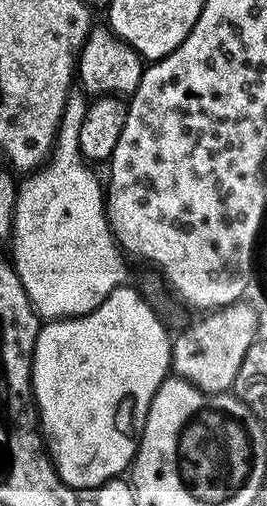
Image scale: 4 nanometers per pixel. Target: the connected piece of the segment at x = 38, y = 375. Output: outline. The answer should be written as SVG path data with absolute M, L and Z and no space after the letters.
M123 285L108 293L104 301L96 309L86 315L76 315L68 319L55 319L46 321L38 328L38 336L34 342L34 353L30 356L30 386L34 388L34 401L38 409L40 431L48 444L48 454L58 475L70 487L93 489L99 487L104 481L117 479L133 464L134 454L138 451L138 441L142 438L142 430L148 417L148 409L152 397L156 397L156 389L171 374L170 345L171 332L166 332L164 324L158 320L158 315L146 304L146 299L138 291L133 291L130 285Z

